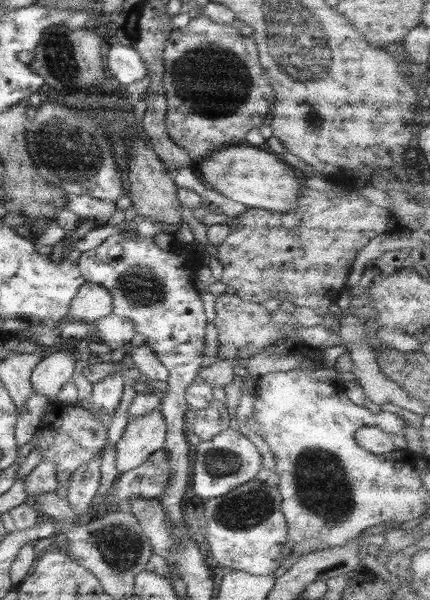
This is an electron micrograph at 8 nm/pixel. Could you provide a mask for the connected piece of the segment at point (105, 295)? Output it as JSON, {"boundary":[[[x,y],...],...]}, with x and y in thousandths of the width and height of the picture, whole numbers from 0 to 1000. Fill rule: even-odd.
{"boundary":[[[195,468],[158,507],[153,523],[160,522],[170,533],[212,540],[219,533],[258,522],[258,512],[260,497],[247,480]]]}

